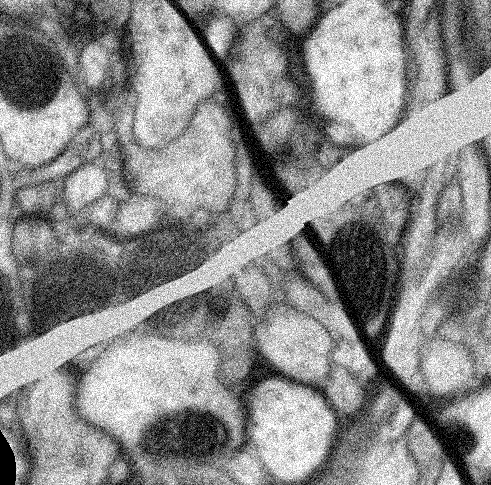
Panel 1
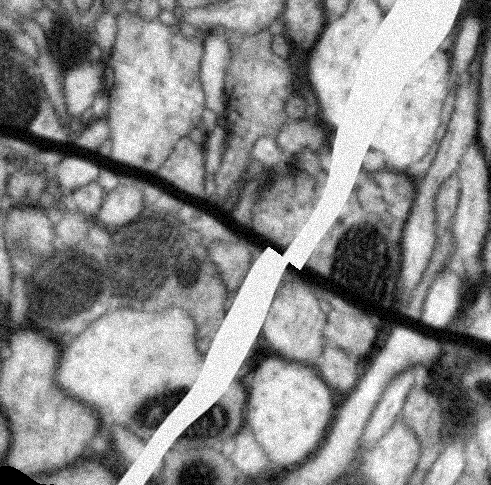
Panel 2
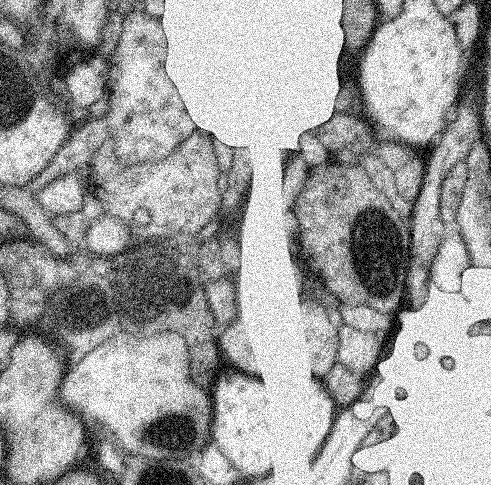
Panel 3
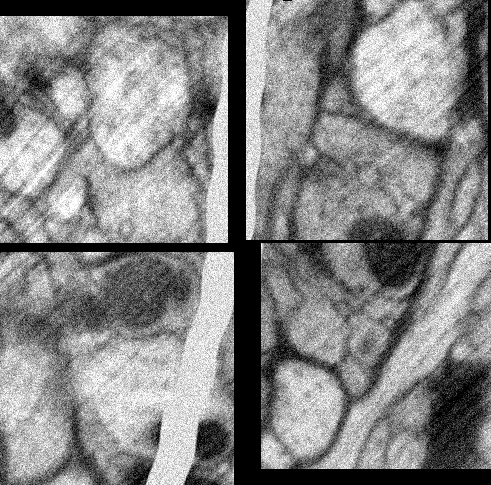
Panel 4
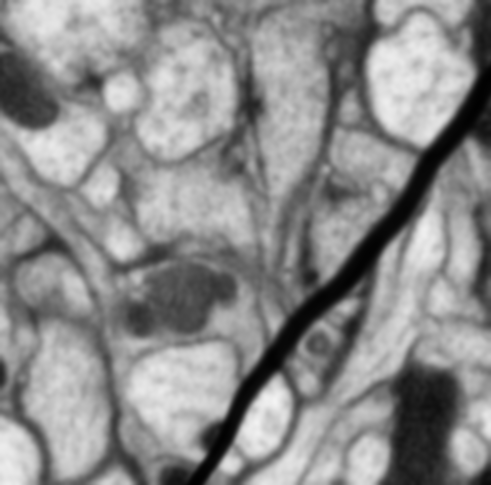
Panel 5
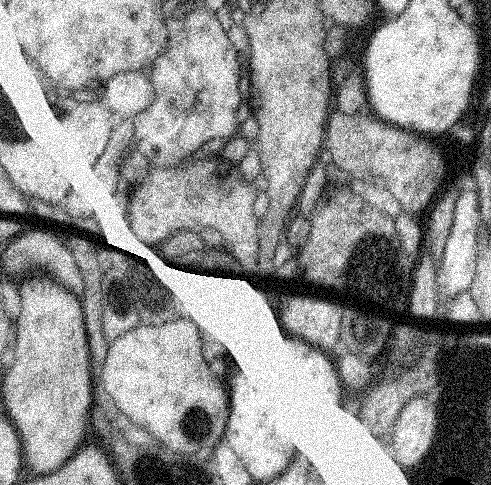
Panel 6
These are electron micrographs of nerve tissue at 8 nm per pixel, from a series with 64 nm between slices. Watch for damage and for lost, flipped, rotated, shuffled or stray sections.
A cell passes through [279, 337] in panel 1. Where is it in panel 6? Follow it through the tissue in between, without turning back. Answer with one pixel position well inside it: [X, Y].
[314, 313]

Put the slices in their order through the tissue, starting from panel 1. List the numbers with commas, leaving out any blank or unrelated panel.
1, 2, 3, 4, 5, 6

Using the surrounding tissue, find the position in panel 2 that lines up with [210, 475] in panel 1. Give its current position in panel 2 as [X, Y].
[207, 460]

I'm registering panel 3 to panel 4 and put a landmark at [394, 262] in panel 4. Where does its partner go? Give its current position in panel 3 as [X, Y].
[378, 273]

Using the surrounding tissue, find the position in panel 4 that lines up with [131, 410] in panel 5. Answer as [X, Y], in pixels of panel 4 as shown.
[91, 406]

